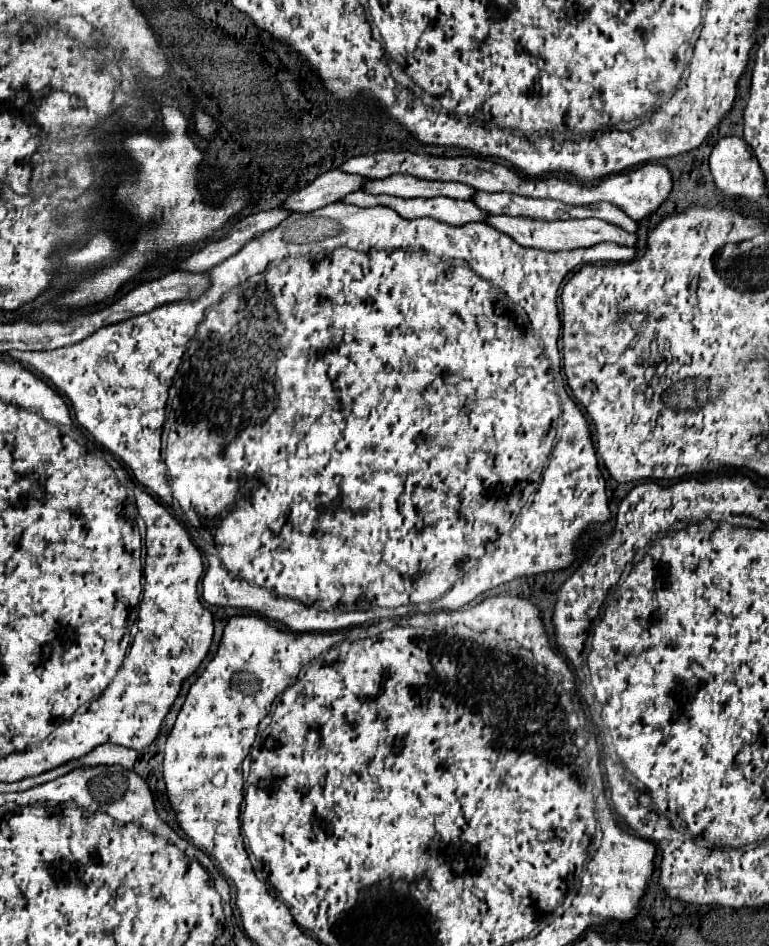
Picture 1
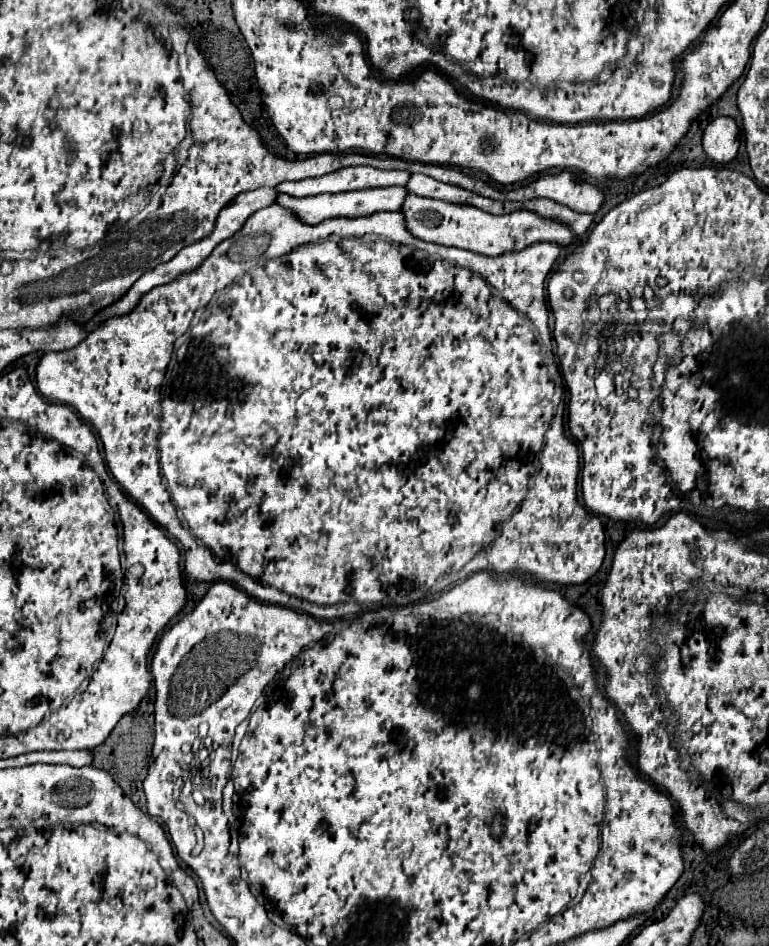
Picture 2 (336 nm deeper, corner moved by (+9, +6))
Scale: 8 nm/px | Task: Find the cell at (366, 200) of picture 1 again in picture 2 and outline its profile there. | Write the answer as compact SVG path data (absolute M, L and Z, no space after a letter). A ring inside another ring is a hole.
M394 185L394 187L376 187L376 189L348 191L348 193L336 193L336 195L316 195L316 197L288 197L282 193L276 199L276 203L296 213L304 223L316 225L324 219L334 219L334 217L368 217L378 211L400 211L400 205L404 205L406 195L408 195L408 189Z

